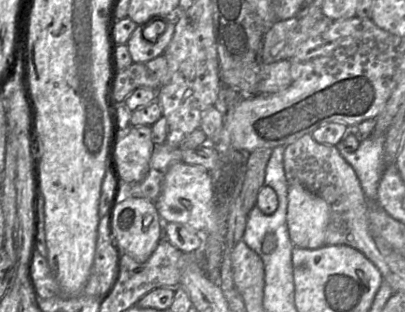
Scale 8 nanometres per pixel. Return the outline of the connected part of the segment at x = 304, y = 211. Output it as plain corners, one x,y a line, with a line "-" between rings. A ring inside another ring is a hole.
299,184
288,185
287,229
293,245
315,249
324,245
329,206

